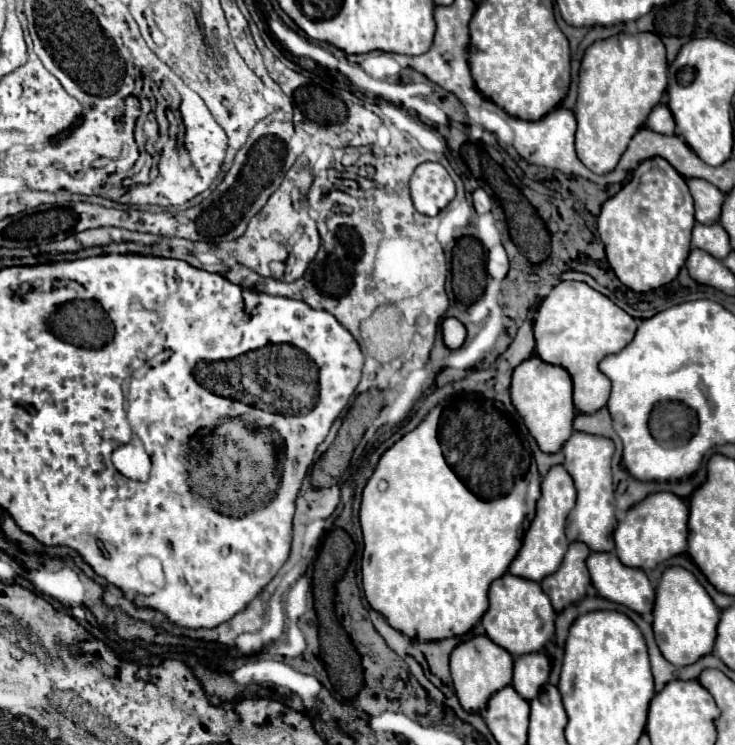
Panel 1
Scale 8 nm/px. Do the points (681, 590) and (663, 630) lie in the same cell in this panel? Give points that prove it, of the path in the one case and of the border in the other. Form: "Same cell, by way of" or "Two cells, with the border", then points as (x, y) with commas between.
Same cell, by way of (661, 628)

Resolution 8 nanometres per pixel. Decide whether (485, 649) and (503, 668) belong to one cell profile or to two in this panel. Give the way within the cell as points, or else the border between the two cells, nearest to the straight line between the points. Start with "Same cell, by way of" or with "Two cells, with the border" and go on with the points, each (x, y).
Same cell, by way of (491, 661)

